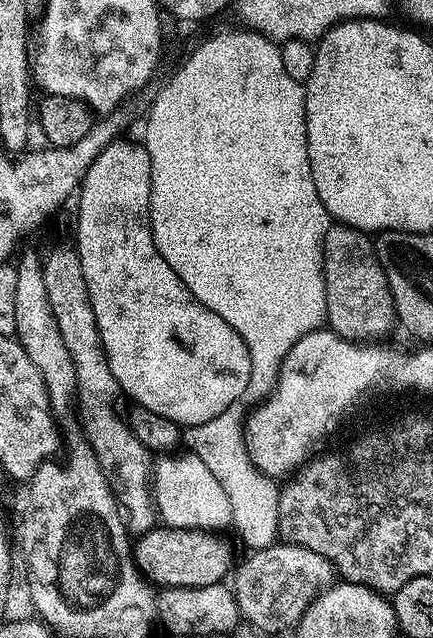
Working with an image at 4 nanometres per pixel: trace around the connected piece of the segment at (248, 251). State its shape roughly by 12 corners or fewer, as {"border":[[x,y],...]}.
{"border":[[257,30],[147,114],[165,264],[249,348],[181,442],[278,543],[245,415],[327,320],[304,83]]}

